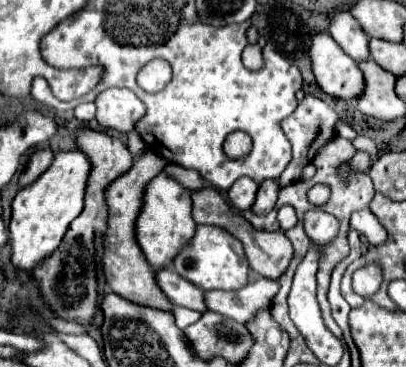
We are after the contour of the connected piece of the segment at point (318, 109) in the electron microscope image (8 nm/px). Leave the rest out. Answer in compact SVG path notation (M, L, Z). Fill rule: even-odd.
M305 95L305 99L299 103L299 107L283 121L283 131L285 131L285 135L287 135L287 139L289 139L292 146L292 160L285 171L283 171L283 175L281 175L281 181L279 181L281 187L285 187L285 185L289 185L289 183L293 183L297 179L301 179L303 167L307 163L311 163L311 159L319 153L321 147L325 147L325 143L331 141L331 137L335 133L333 127L335 127L337 121L341 121L339 115L325 101L321 101L319 97L313 97L313 95ZM323 133L325 133L325 143L313 143Z

